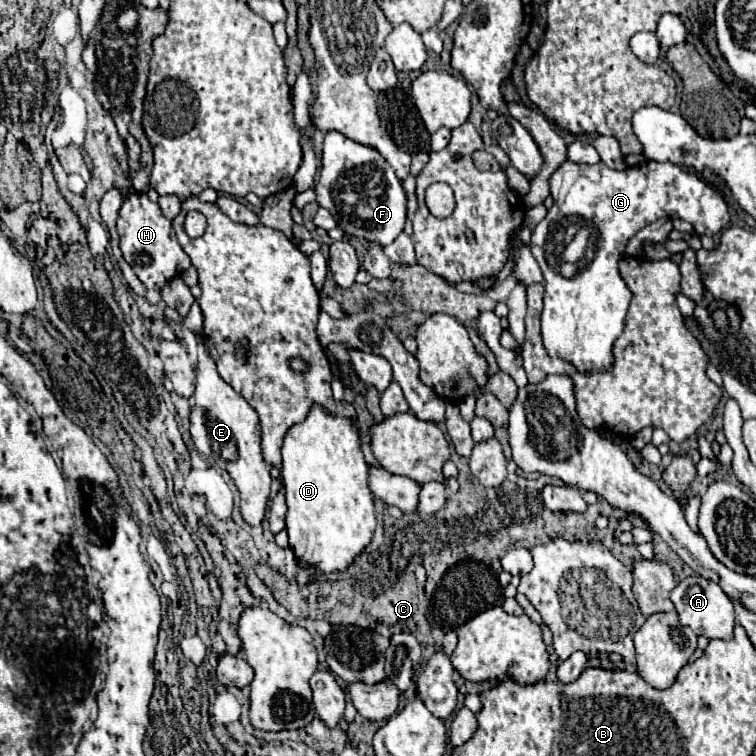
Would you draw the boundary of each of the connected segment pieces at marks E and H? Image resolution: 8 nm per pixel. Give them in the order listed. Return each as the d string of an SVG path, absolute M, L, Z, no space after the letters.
M199 343L199 363L197 363L197 387L195 387L195 407L191 411L191 437L197 451L211 457L221 469L225 469L235 481L241 495L241 513L249 525L261 525L269 501L271 475L269 467L261 455L261 427L255 409L239 395L231 385L227 385L215 367L213 357L207 347Z
M131 191L131 195L123 201L117 215L117 233L123 259L131 265L147 289L161 289L169 279L179 277L185 269L191 267L189 255L177 243L171 221L163 217L159 205L153 203L145 193Z

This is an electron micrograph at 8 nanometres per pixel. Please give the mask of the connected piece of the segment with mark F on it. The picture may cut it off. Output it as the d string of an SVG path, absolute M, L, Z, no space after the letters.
M329 131L323 143L323 167L315 185L317 203L331 211L349 237L389 245L405 225L407 195L389 163L371 147L351 141L339 131Z

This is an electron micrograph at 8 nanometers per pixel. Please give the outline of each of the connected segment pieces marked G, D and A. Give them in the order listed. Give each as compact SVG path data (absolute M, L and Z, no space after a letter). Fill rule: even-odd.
M565 161L549 177L549 187L555 205L547 211L545 219L537 223L531 235L531 253L545 277L545 307L541 315L543 345L551 357L569 361L579 373L611 371L613 343L623 331L627 305L631 301L631 291L617 269L627 241L645 225L671 215L689 221L699 235L711 237L727 227L731 217L729 207L723 195L703 181L701 175L683 171L669 161L645 161L625 171L605 167L605 163L577 165ZM569 217L585 219L597 229L599 237L589 269L579 269L567 279L559 271L563 265L563 243L561 237L553 237L551 225Z
M313 405L311 413L307 415L307 419L299 425L293 425L285 437L285 443L283 443L283 467L281 467L281 475L283 475L283 487L285 487L285 493L287 493L287 533L289 533L289 547L293 549L295 553L295 559L297 561L303 561L307 565L303 567L317 567L321 569L323 573L333 573L333 571L345 571L357 557L359 553L371 543L373 539L373 531L375 531L375 525L377 525L377 517L375 517L375 505L373 505L373 495L367 487L367 463L365 463L365 457L361 453L361 437L357 433L357 429L351 425L349 419L343 419L339 415L329 415L323 407L319 405Z
M691 575L671 591L671 601L679 613L679 621L685 627L691 627L697 635L705 635L707 639L723 639L723 641L733 637L733 627L735 627L733 603L717 583L699 575Z

